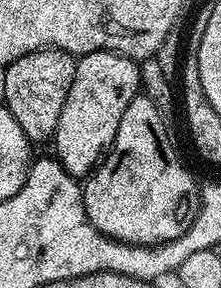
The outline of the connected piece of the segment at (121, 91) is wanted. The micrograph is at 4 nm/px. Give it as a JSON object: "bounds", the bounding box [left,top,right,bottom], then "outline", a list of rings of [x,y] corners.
{"bounds":[53,50,140,180],"outline":[[[98,50],[82,55],[76,61],[73,84],[69,87],[69,96],[65,96],[65,108],[61,108],[61,120],[57,120],[57,132],[53,139],[54,157],[63,165],[65,172],[74,176],[76,180],[83,180],[94,171],[111,149],[125,108],[129,108],[129,104],[140,90],[140,67],[134,58],[126,58],[123,54],[114,54],[108,50]]]}

